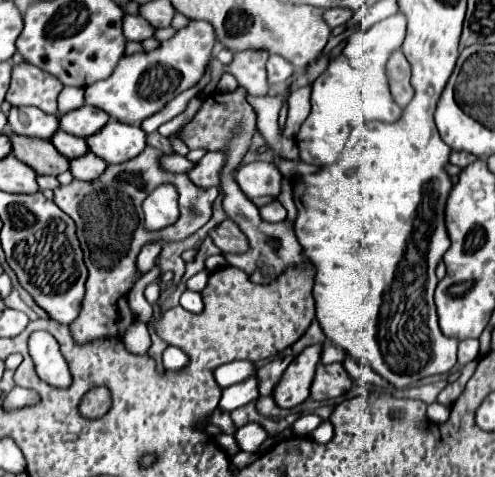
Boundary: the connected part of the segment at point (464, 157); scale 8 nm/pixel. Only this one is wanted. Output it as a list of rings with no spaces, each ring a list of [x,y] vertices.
[[[452,151],[452,155],[450,155],[450,163],[458,165],[458,167],[462,167],[462,169],[468,167],[468,165],[472,165],[476,159],[478,159],[476,155],[466,153],[466,151]]]

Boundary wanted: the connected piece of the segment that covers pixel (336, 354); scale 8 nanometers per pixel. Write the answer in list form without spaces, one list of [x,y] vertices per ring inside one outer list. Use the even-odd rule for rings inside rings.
[[[332,343],[324,345],[324,353],[322,353],[322,363],[336,363],[336,361],[344,361],[344,351]]]

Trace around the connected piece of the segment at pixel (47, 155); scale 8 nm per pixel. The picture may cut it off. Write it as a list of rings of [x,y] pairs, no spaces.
[[[14,133],[10,135],[10,139],[14,145],[14,157],[18,157],[22,163],[32,167],[38,175],[58,177],[60,173],[70,169],[70,161],[62,157],[50,141],[16,137]]]

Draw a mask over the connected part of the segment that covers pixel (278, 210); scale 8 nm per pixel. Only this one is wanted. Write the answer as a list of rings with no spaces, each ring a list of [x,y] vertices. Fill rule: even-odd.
[[[274,199],[272,203],[260,207],[260,217],[268,223],[280,223],[286,219],[286,209],[282,207],[282,203],[278,199]]]

